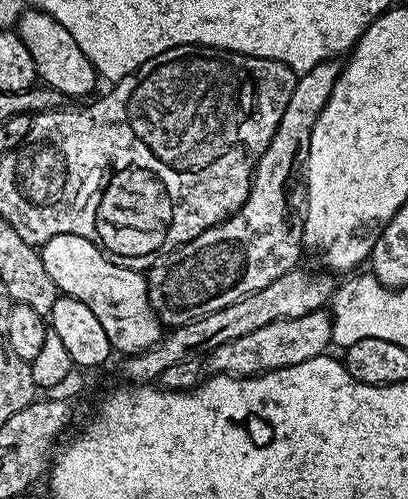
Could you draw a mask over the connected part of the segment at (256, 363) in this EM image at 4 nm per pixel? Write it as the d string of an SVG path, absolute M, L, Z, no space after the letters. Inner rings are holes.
M322 310L300 318L268 322L268 326L260 326L260 330L252 330L252 334L244 334L244 338L236 338L230 344L212 350L205 357L204 368L210 374L258 376L262 372L296 366L308 362L308 358L323 355L331 347L332 334L331 317Z

